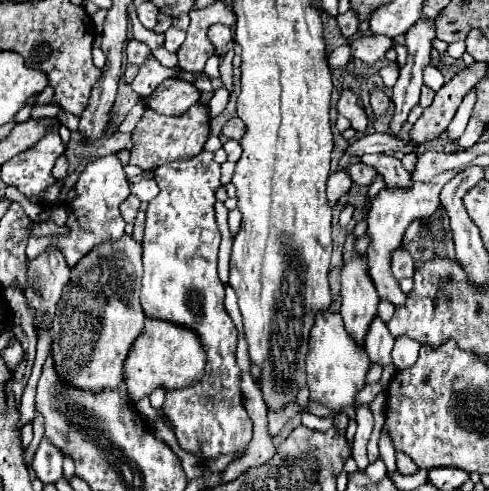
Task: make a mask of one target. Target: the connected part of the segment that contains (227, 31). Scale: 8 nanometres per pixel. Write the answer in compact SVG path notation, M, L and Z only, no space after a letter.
M216 23L216 25L210 27L208 37L210 37L210 41L214 43L216 49L226 49L226 45L232 41L232 29L226 27L226 25Z

